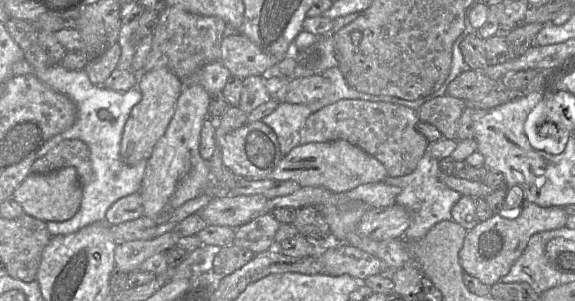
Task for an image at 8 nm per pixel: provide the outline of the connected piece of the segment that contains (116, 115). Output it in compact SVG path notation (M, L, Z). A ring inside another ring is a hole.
M61 64L49 66L43 72L34 72L34 75L46 86L69 97L77 106L77 119L73 126L46 142L38 151L38 157L66 139L83 141L91 153L93 180L82 187L83 196L79 210L69 220L46 222L51 237L67 235L85 226L104 222L106 212L113 203L140 191L147 160L128 166L120 158L120 149L126 121L132 108L141 101L142 94L137 87L126 92L116 92L104 85L94 85L85 70L71 71Z

